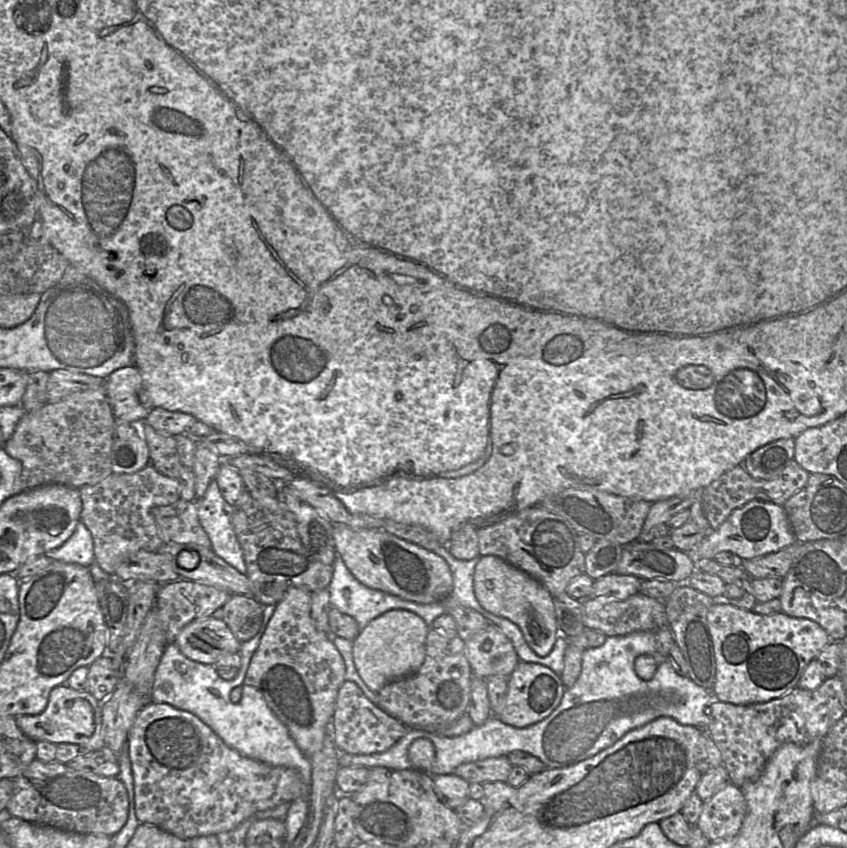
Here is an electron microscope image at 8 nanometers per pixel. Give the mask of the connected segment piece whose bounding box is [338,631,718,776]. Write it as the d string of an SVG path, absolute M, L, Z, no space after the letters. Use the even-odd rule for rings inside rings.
M638 631L624 636L608 636L602 646L584 650L581 672L576 682L572 687L565 688L558 706L538 723L516 728L491 716L482 725L473 726L468 732L454 737L441 736L422 729L408 729L403 737L384 752L370 755L340 753L339 766L412 769L408 757L409 746L417 738L426 738L435 747L435 758L429 768L431 776L452 774L462 763L506 756L515 751L537 757L548 769L565 768L596 755L629 731L659 717L671 717L681 724L707 729L709 718L705 714L705 707L718 700L714 687L704 689L690 677L680 676L667 657L658 652L656 633ZM642 654L653 656L659 664L650 680L642 680L635 673L634 661Z

